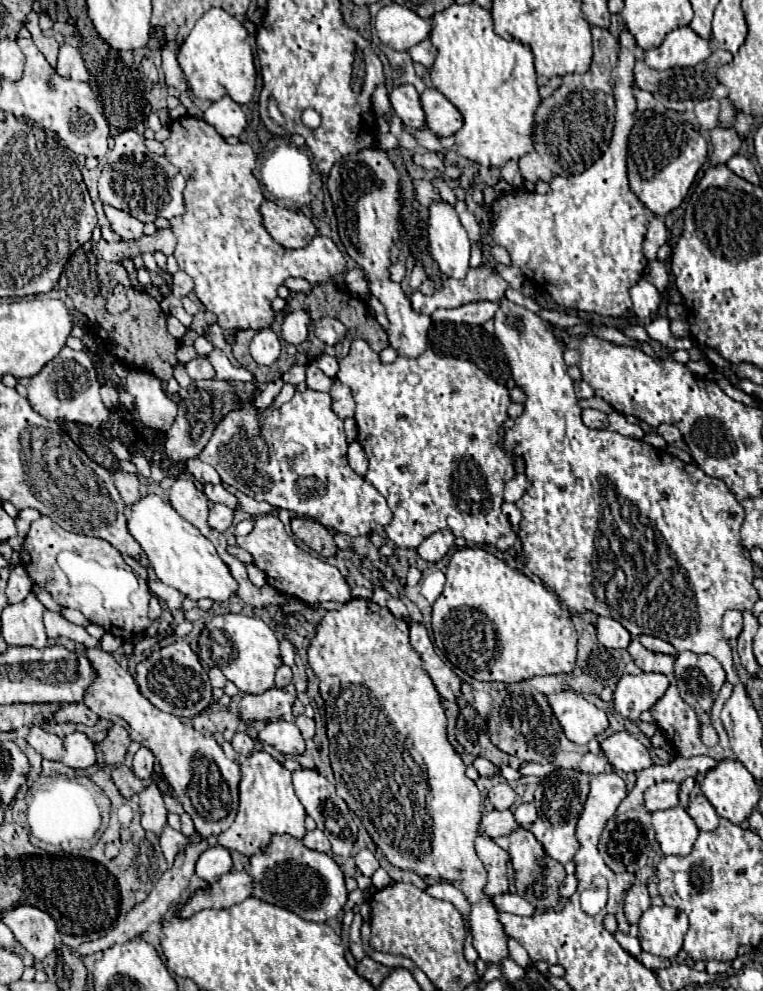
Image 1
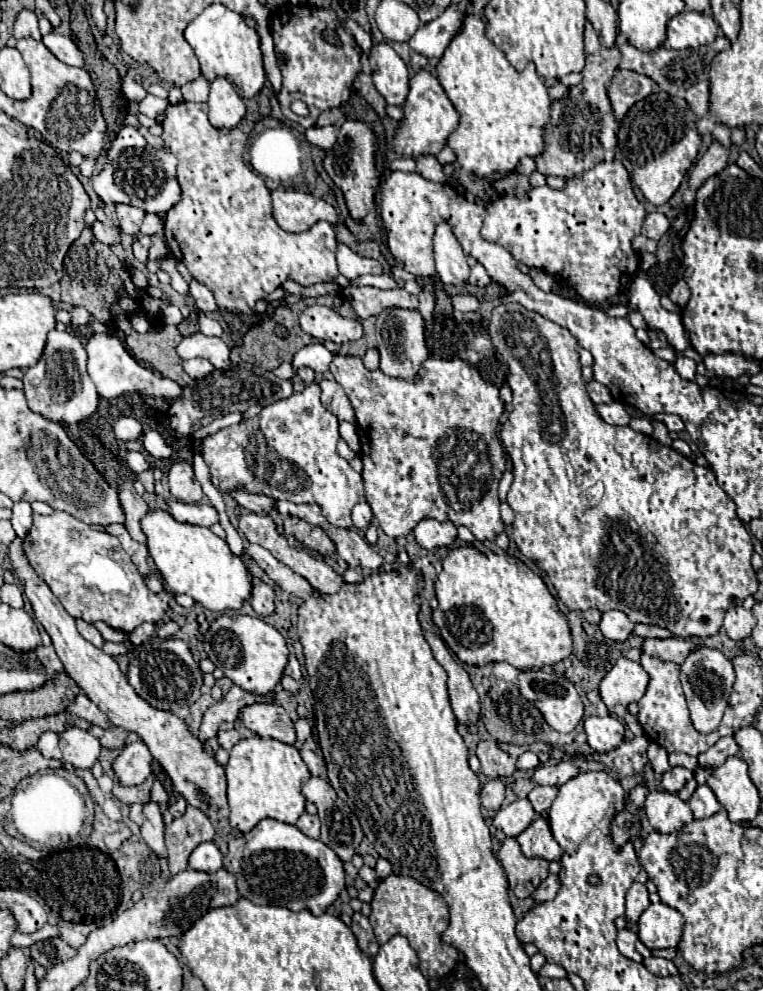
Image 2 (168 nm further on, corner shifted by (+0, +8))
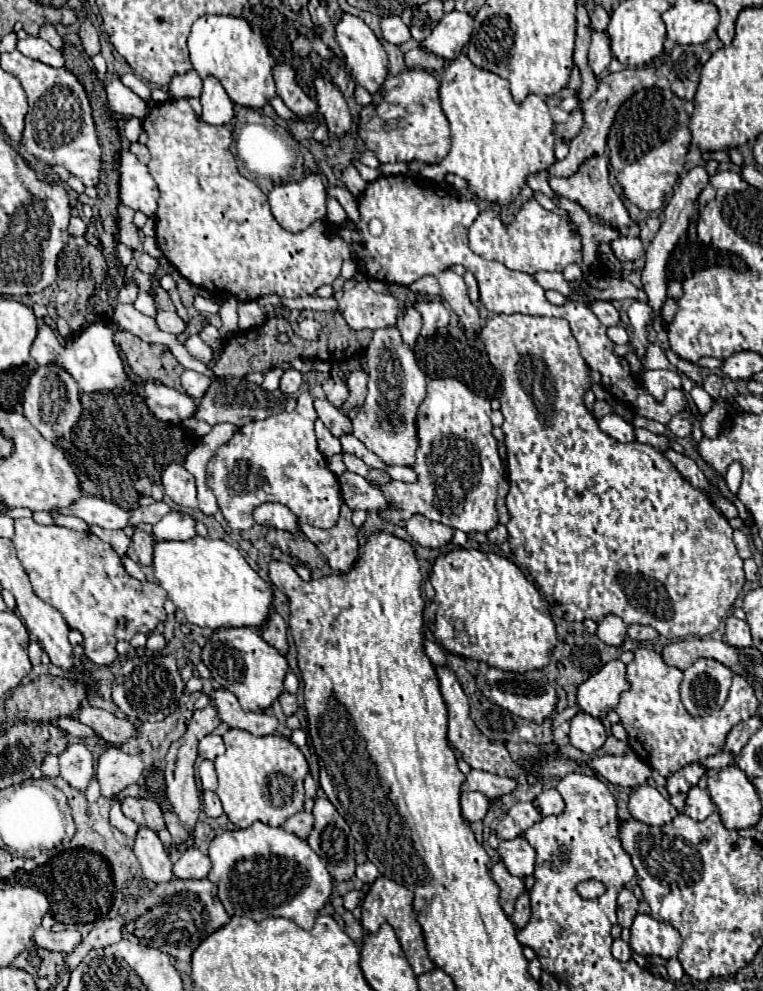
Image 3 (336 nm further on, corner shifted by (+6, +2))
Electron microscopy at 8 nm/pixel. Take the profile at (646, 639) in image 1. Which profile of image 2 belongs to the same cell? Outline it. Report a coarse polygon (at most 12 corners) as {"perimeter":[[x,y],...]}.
{"perimeter":[[635,625],[639,637],[671,637],[667,629],[657,625]]}

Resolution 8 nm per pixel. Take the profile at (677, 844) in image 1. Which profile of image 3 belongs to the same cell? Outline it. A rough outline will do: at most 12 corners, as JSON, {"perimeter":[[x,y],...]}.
{"perimeter":[[655,787],[631,793],[633,819],[663,827],[679,815]]}

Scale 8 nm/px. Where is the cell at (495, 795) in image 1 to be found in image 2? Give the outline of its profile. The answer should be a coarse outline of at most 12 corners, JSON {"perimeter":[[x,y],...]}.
{"perimeter":[[499,779],[481,787],[481,807],[497,811],[505,799],[505,785]]}

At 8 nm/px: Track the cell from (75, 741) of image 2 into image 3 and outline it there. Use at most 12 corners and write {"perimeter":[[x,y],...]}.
{"perimeter":[[83,743],[59,755],[61,777],[85,791],[93,779],[93,755]]}

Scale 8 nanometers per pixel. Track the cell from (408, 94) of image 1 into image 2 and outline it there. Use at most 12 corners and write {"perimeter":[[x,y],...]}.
{"perimeter":[[387,43],[369,51],[375,89],[391,105],[403,105],[409,71]]}

